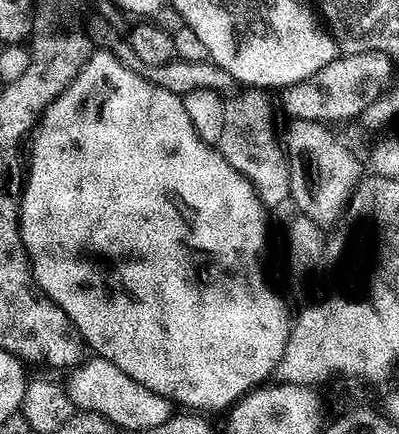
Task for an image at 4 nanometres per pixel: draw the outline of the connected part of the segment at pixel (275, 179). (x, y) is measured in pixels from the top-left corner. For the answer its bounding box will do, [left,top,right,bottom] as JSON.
[219,87,291,209]

